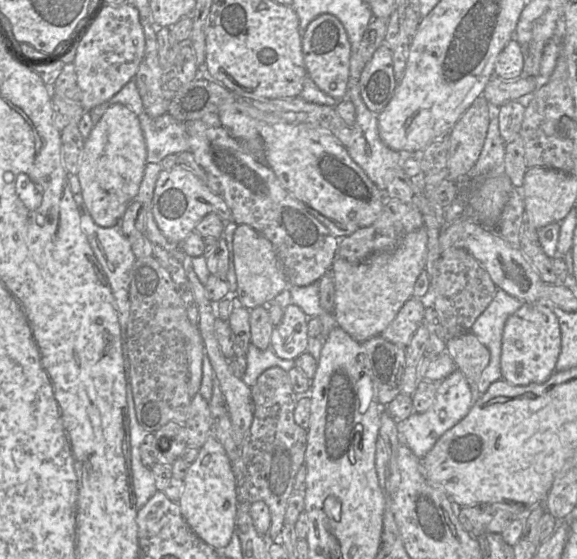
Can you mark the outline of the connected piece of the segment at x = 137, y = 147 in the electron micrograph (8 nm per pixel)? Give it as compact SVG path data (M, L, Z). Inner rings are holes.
M123 104L111 105L85 139L77 174L84 203L97 225L119 226L126 207L136 199L146 164L146 143L138 117Z

